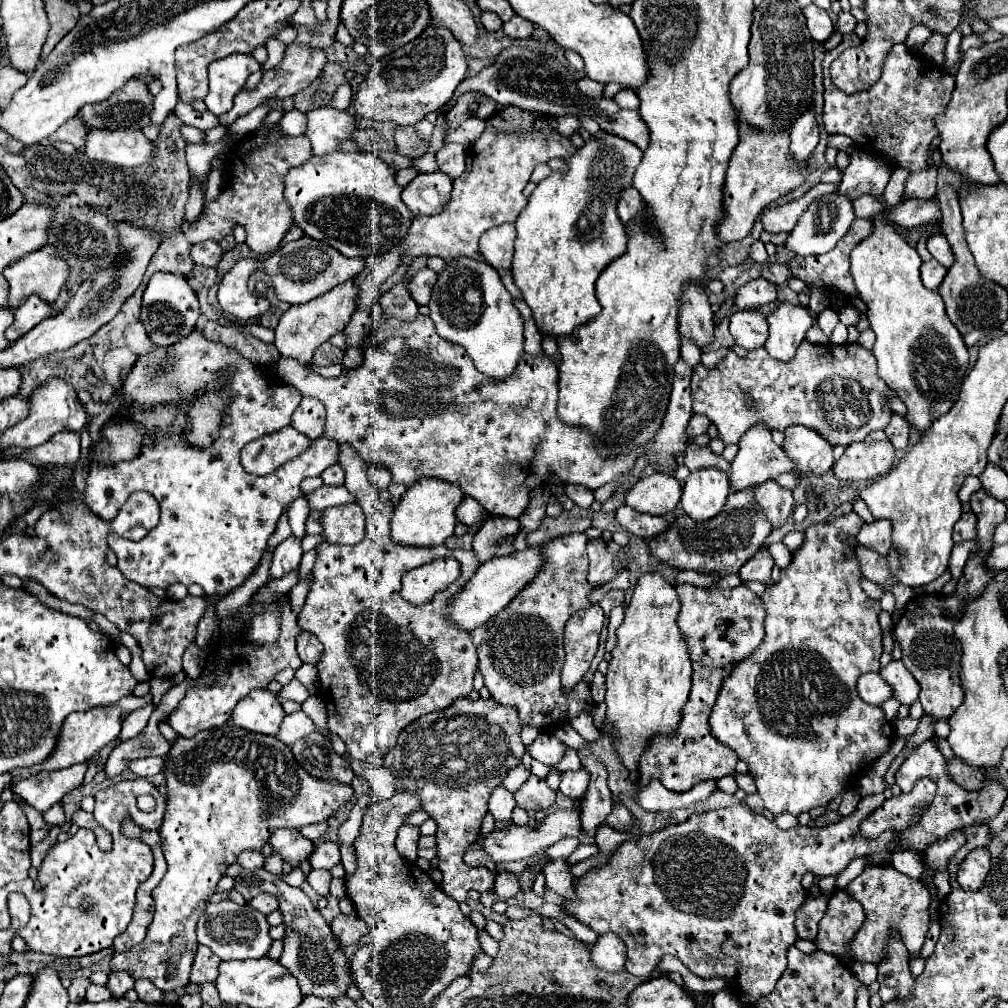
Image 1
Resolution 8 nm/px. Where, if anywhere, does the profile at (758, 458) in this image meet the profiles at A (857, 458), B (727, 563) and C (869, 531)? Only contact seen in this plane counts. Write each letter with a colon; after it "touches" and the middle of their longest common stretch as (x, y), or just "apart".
A: apart
B: touches (742, 489)
C: apart

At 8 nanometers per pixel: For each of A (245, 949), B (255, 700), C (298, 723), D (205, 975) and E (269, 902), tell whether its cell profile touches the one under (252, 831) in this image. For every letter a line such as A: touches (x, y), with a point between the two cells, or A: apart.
A: touches (197, 923)
B: touches (252, 731)
C: touches (282, 742)
D: touches (192, 964)
E: apart

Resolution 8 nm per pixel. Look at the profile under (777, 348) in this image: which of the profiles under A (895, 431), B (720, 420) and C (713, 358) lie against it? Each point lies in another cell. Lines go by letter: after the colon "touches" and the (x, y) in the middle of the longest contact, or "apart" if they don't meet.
A: apart
B: touches (779, 359)
C: apart

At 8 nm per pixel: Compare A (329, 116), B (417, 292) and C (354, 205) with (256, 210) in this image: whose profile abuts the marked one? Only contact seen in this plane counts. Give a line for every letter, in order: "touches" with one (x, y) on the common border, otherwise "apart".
A: touches (310, 144)
B: apart
C: touches (284, 188)

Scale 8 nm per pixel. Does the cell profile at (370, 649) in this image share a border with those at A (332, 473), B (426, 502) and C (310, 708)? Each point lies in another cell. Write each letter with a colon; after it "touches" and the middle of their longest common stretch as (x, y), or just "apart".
A: touches (344, 471)
B: touches (406, 544)
C: touches (326, 709)

